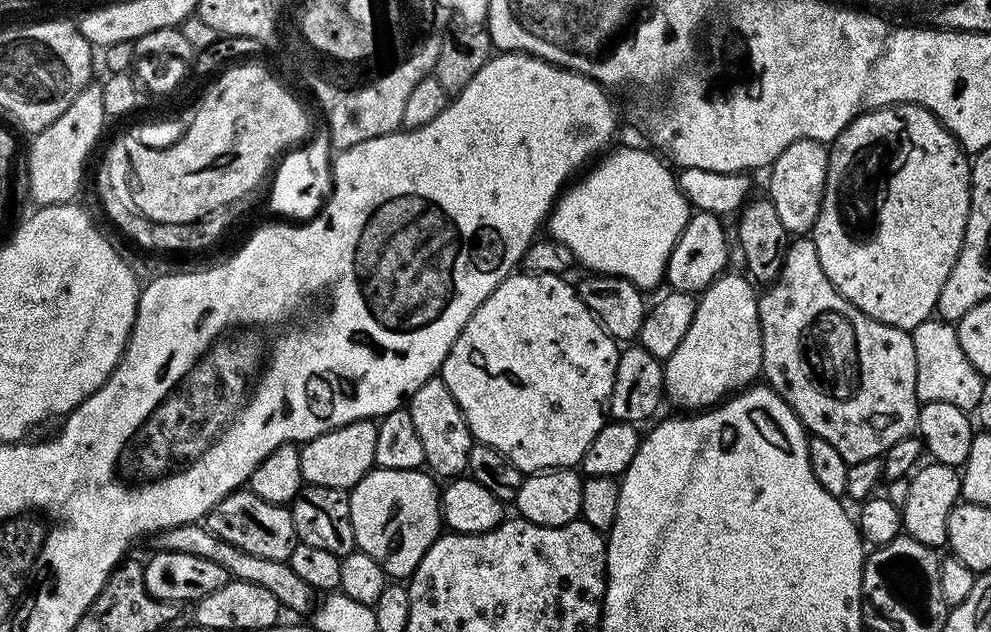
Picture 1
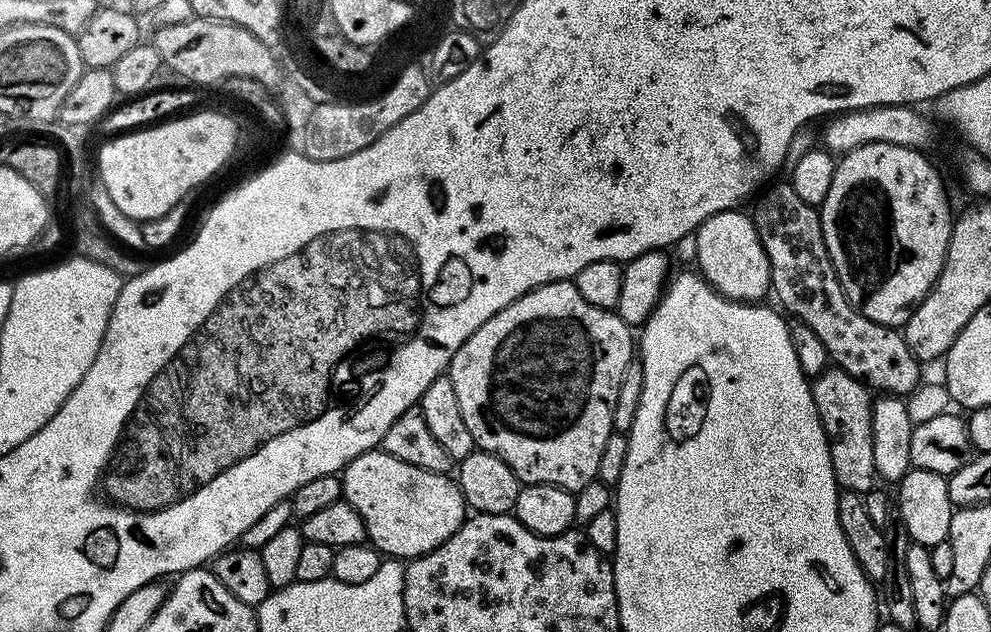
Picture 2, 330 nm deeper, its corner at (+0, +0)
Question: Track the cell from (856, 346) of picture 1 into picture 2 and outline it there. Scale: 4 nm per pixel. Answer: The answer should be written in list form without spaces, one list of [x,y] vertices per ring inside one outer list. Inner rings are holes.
[[[830,366],[811,381],[814,406],[828,436],[830,462],[834,466],[837,485],[846,492],[866,493],[877,487],[874,466],[874,438],[870,430],[873,393],[861,380],[855,380],[841,368]]]

